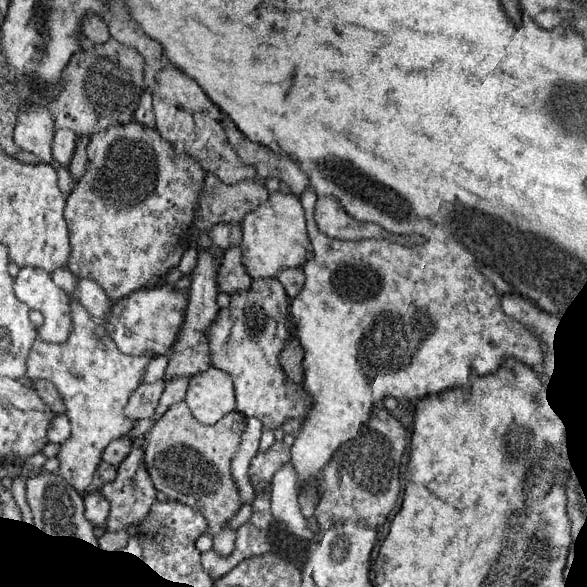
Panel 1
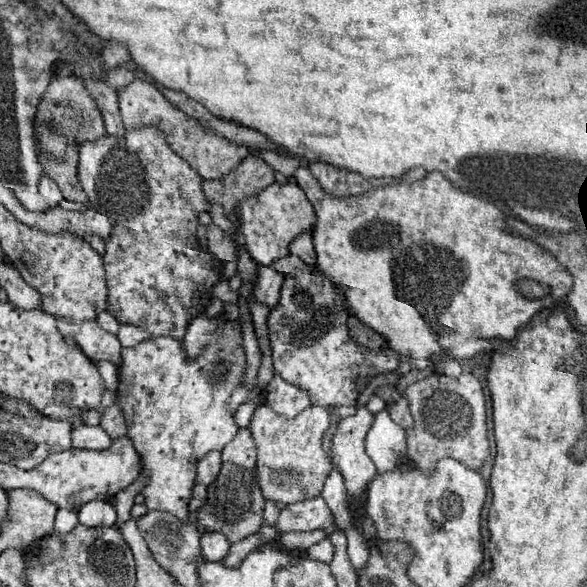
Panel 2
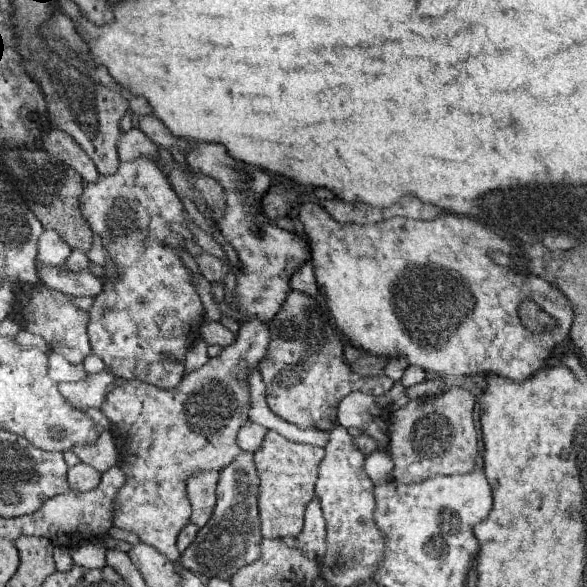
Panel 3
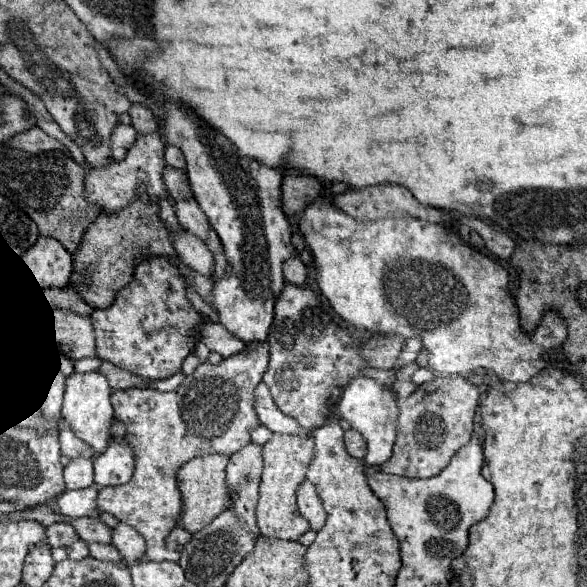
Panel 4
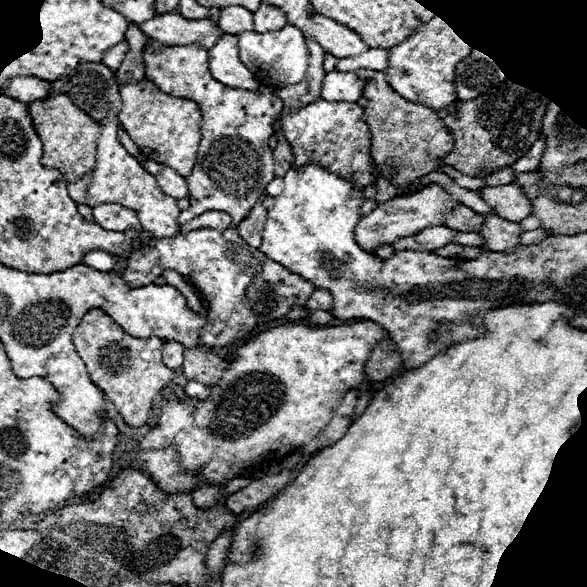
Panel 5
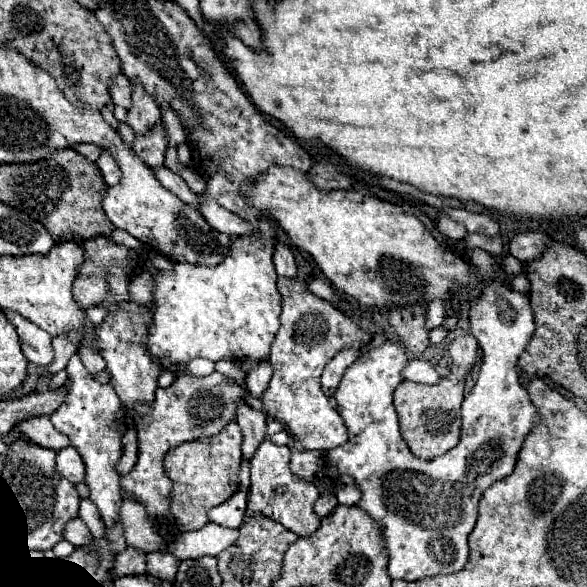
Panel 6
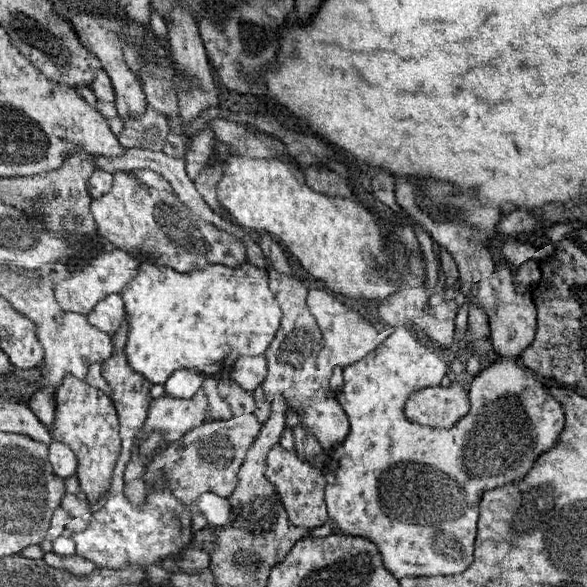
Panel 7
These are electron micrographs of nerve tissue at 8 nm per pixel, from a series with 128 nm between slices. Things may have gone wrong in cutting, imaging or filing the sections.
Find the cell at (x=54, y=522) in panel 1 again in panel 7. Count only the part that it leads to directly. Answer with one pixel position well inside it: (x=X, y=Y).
(x=86, y=420)

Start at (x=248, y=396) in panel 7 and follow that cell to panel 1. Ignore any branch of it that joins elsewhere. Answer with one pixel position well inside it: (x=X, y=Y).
(x=132, y=495)

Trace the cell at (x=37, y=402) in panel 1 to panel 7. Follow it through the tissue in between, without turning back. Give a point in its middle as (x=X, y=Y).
(x=62, y=458)

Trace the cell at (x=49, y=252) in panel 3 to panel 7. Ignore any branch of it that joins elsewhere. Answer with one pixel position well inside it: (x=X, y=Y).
(x=71, y=344)

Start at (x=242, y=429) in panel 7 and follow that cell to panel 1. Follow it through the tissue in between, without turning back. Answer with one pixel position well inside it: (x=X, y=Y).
(x=118, y=450)

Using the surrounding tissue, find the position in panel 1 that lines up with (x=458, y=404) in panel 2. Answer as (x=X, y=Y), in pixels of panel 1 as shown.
(x=380, y=438)

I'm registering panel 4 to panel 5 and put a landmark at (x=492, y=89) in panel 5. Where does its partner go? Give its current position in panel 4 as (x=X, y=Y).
(x=21, y=211)

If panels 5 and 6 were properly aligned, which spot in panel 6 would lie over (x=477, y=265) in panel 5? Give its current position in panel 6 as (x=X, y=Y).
(x=184, y=143)

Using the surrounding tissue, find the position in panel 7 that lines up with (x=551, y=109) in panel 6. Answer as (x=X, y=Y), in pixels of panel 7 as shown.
(x=543, y=113)

